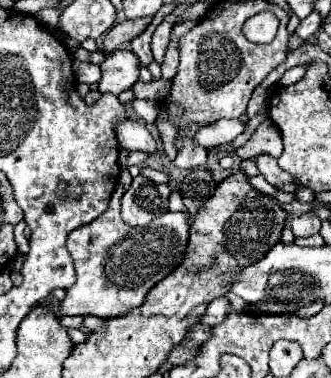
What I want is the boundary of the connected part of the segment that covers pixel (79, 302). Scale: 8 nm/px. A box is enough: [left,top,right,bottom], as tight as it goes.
[59,183,189,319]

